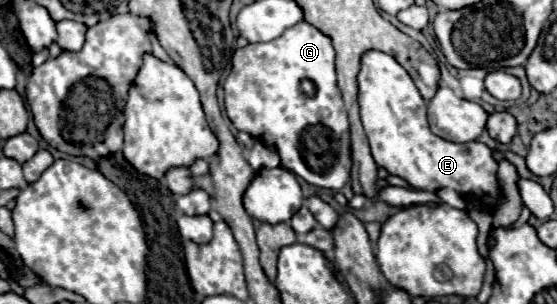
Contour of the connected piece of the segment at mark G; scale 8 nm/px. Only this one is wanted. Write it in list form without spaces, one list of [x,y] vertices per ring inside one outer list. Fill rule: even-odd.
[[[299,22],[275,40],[237,48],[231,62],[233,68],[223,84],[223,90],[225,112],[233,126],[275,148],[281,158],[281,166],[303,178],[307,184],[327,190],[341,190],[351,172],[351,144],[347,110],[335,80],[335,50],[331,40],[311,24]]]

